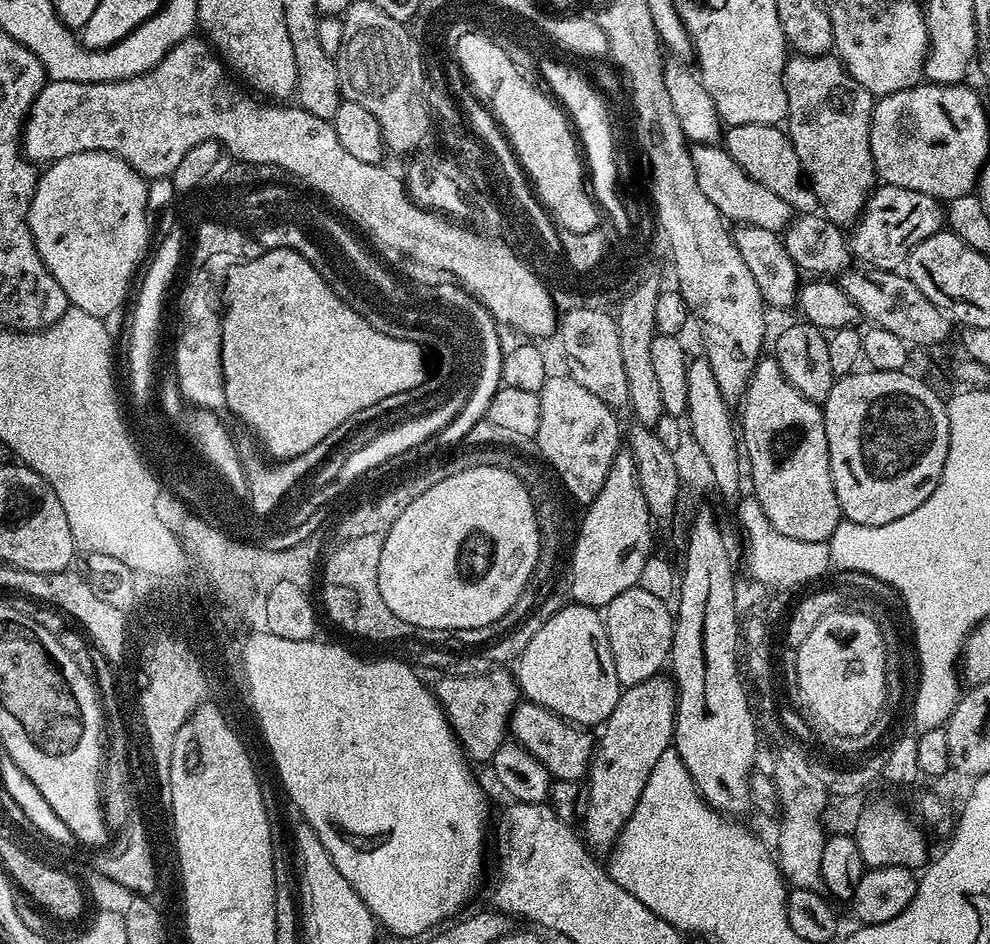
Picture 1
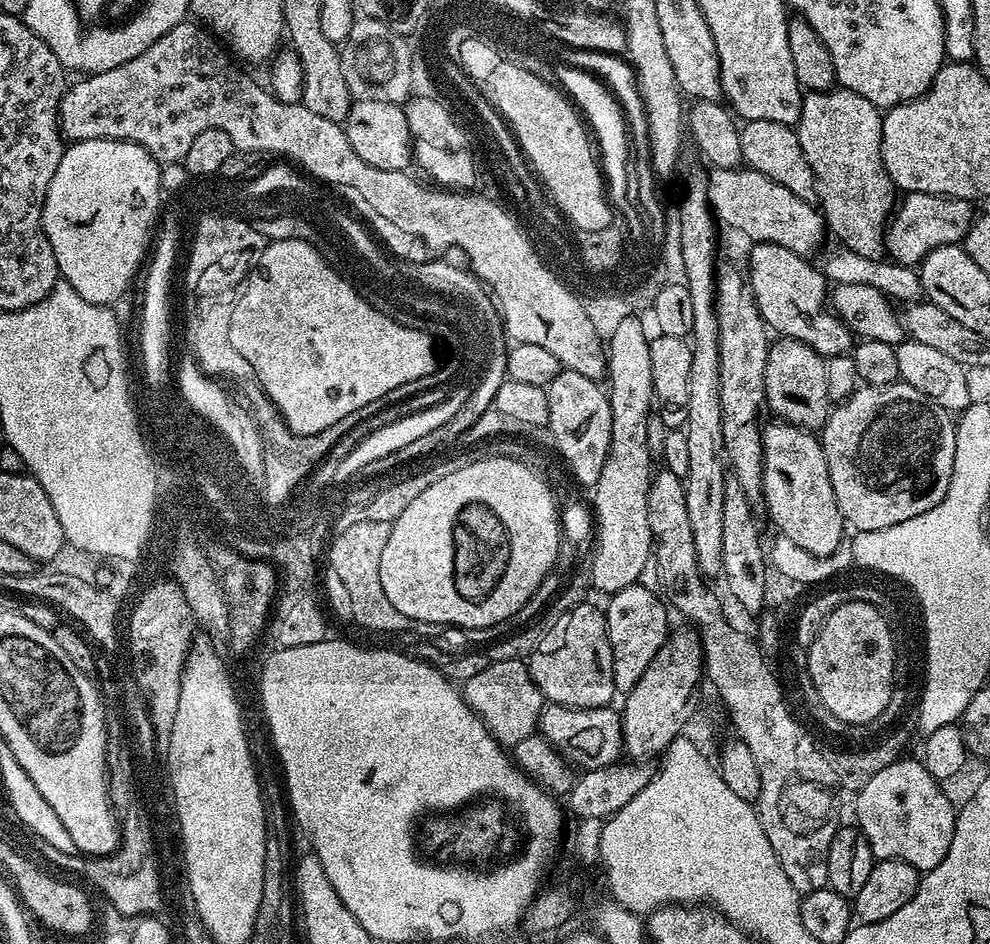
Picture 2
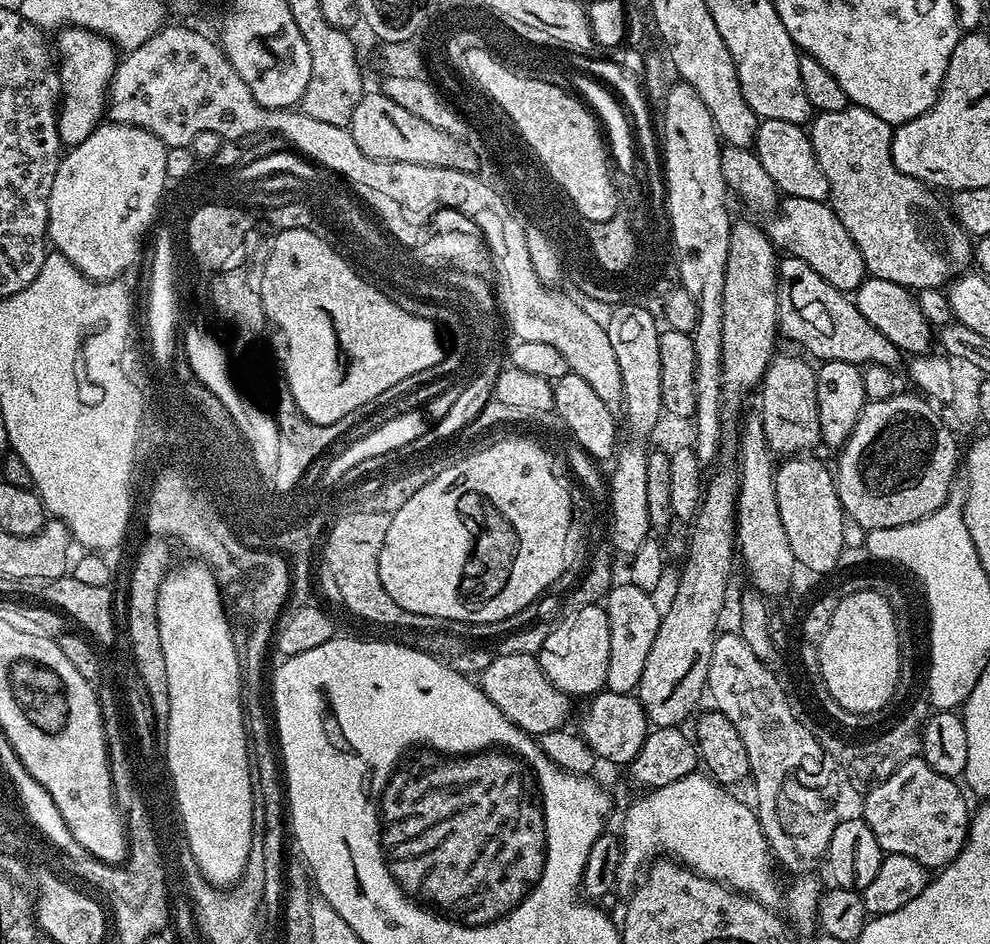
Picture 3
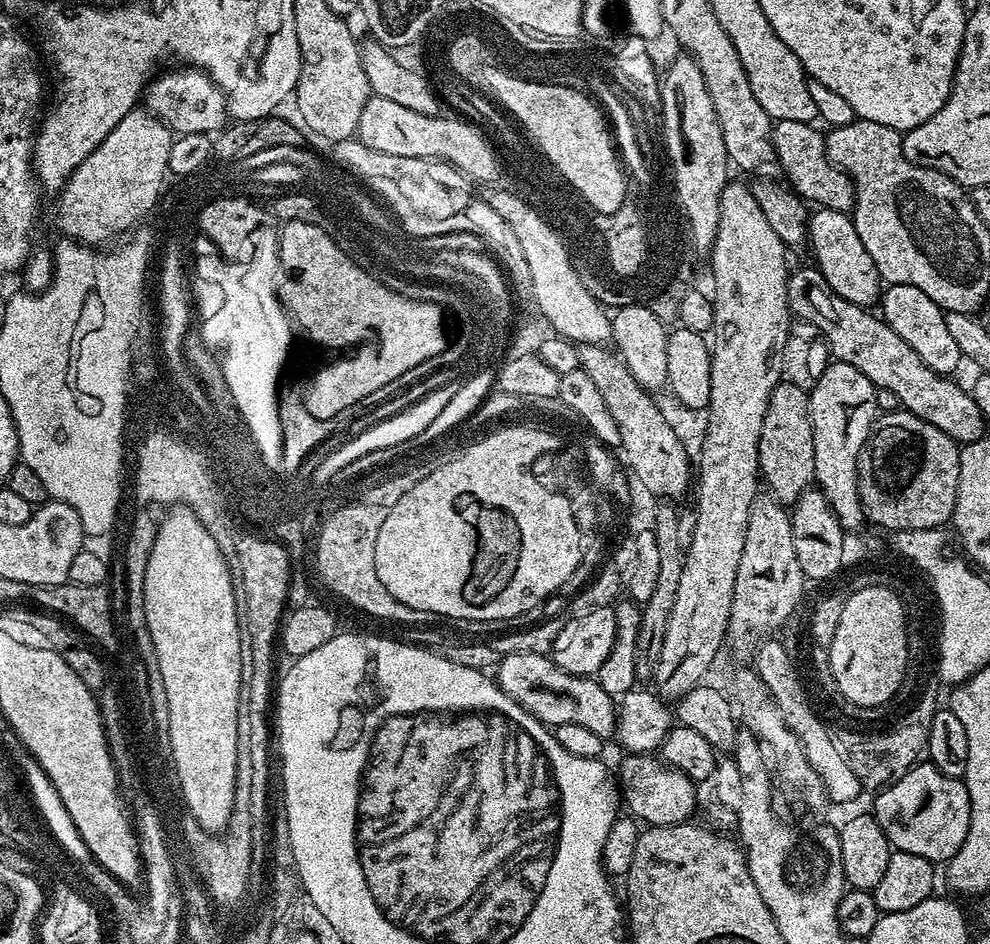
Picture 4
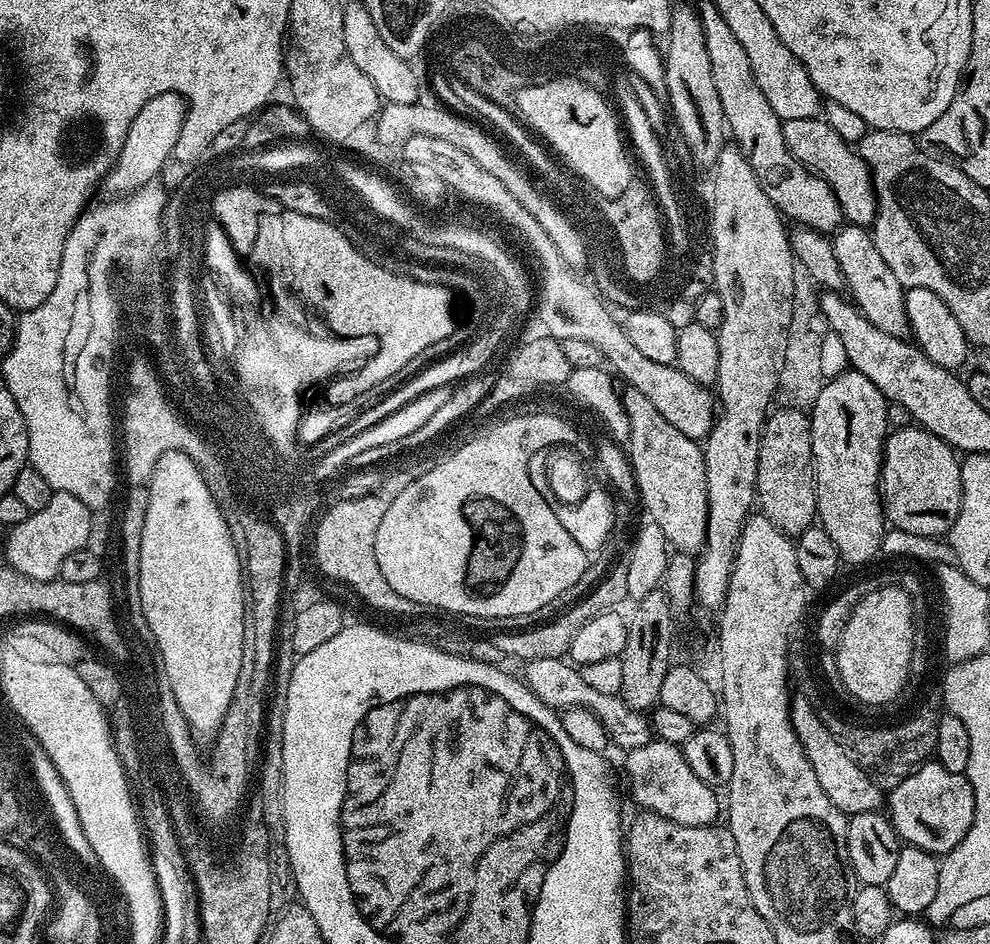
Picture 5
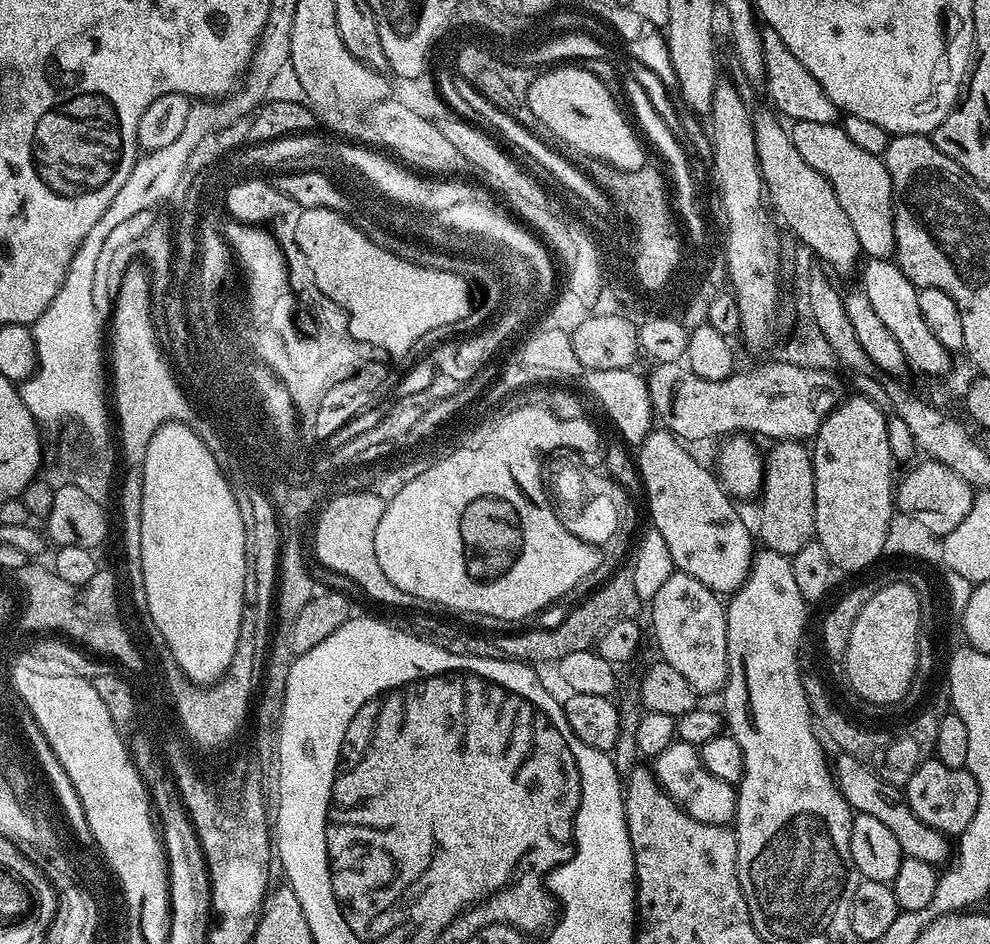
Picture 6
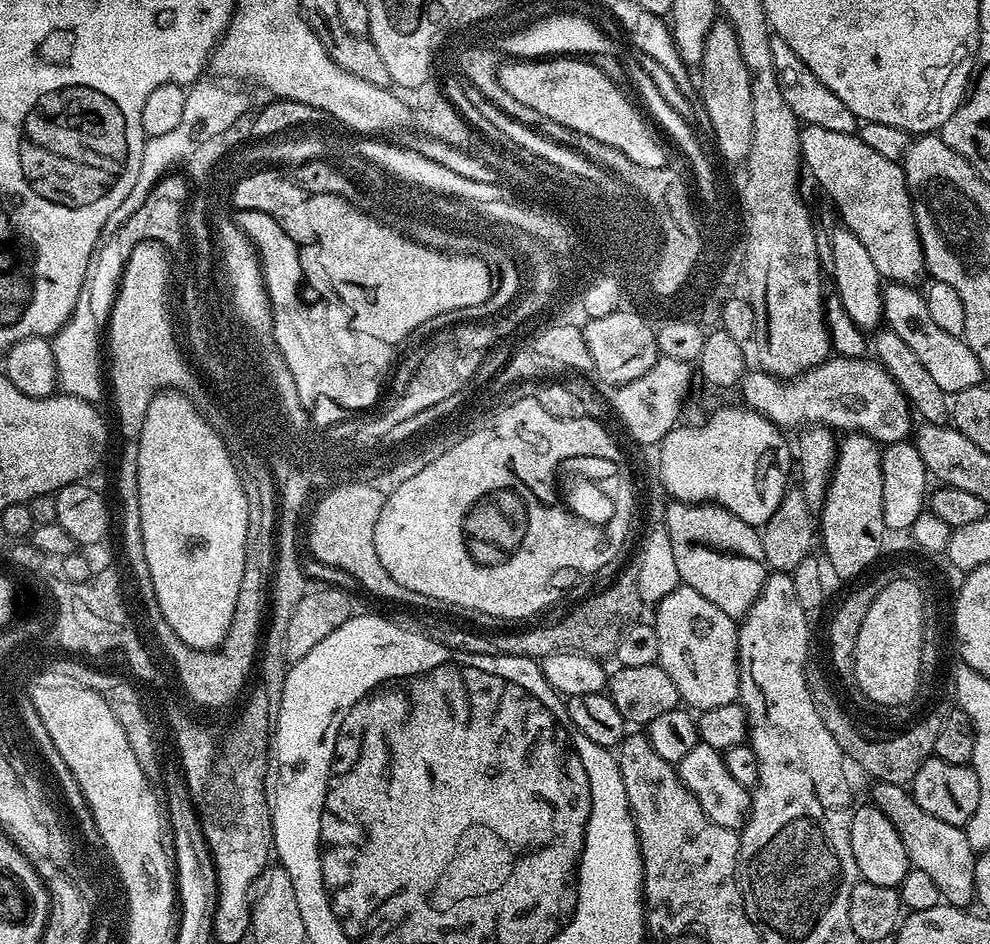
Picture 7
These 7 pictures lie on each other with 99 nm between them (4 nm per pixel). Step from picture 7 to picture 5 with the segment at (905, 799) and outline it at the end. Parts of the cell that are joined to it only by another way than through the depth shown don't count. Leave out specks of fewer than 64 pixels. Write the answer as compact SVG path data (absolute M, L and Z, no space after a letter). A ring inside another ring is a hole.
M796 694L791 697L788 709L790 710L790 722L794 734L798 734L798 742L802 742L802 750L806 750L806 758L810 760L814 774L818 776L822 790L826 790L826 798L830 798L830 802L834 802L834 806L838 806L838 810L842 810L847 817L877 811L885 803L885 793L864 773L864 769L857 764L856 757L848 751L847 747L827 729L824 724L824 717L818 712L817 705L809 701L807 697Z

